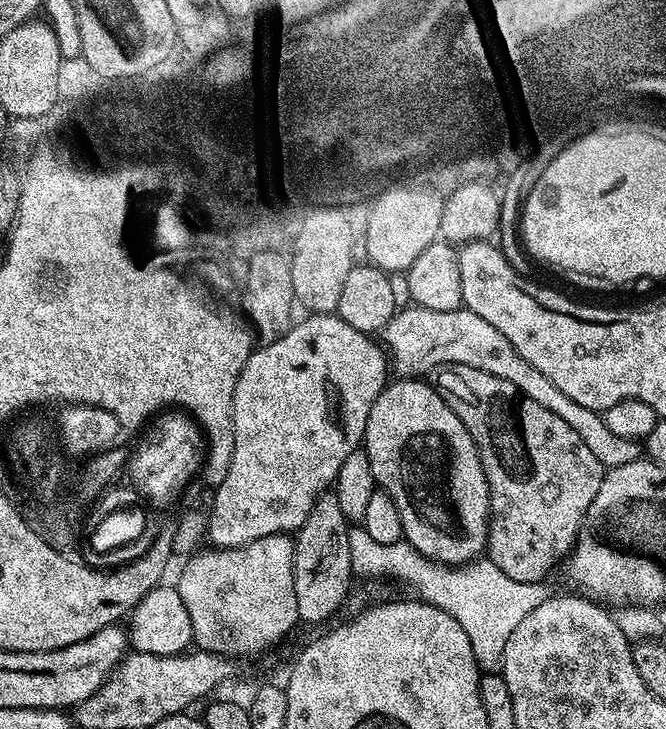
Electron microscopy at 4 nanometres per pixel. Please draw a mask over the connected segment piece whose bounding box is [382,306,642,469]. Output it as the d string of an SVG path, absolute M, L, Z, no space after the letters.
M415 306L401 307L390 322L384 327L382 344L390 361L390 368L400 378L424 378L435 373L436 369L444 364L457 364L458 366L474 366L474 370L486 370L486 374L494 374L494 378L502 378L510 382L530 402L538 402L538 406L546 406L550 414L558 414L562 422L567 422L570 430L586 442L586 447L593 452L594 458L604 464L605 469L626 466L626 462L641 459L642 444L639 440L618 438L618 434L611 433L606 427L603 415L594 410L586 410L586 406L578 406L578 402L566 398L542 370L534 370L522 354L510 346L486 318L478 318L466 307L458 310L426 310Z

